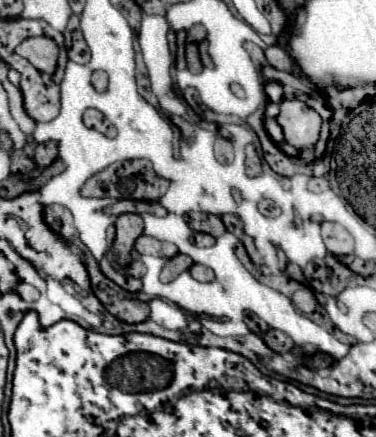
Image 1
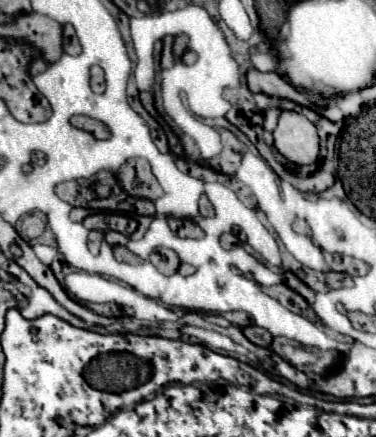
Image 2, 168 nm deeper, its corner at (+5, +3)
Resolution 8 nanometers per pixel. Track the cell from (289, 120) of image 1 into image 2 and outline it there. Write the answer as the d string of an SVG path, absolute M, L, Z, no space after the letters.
M282 112L274 128L274 146L290 162L302 166L318 160L318 132L316 126L298 112Z

